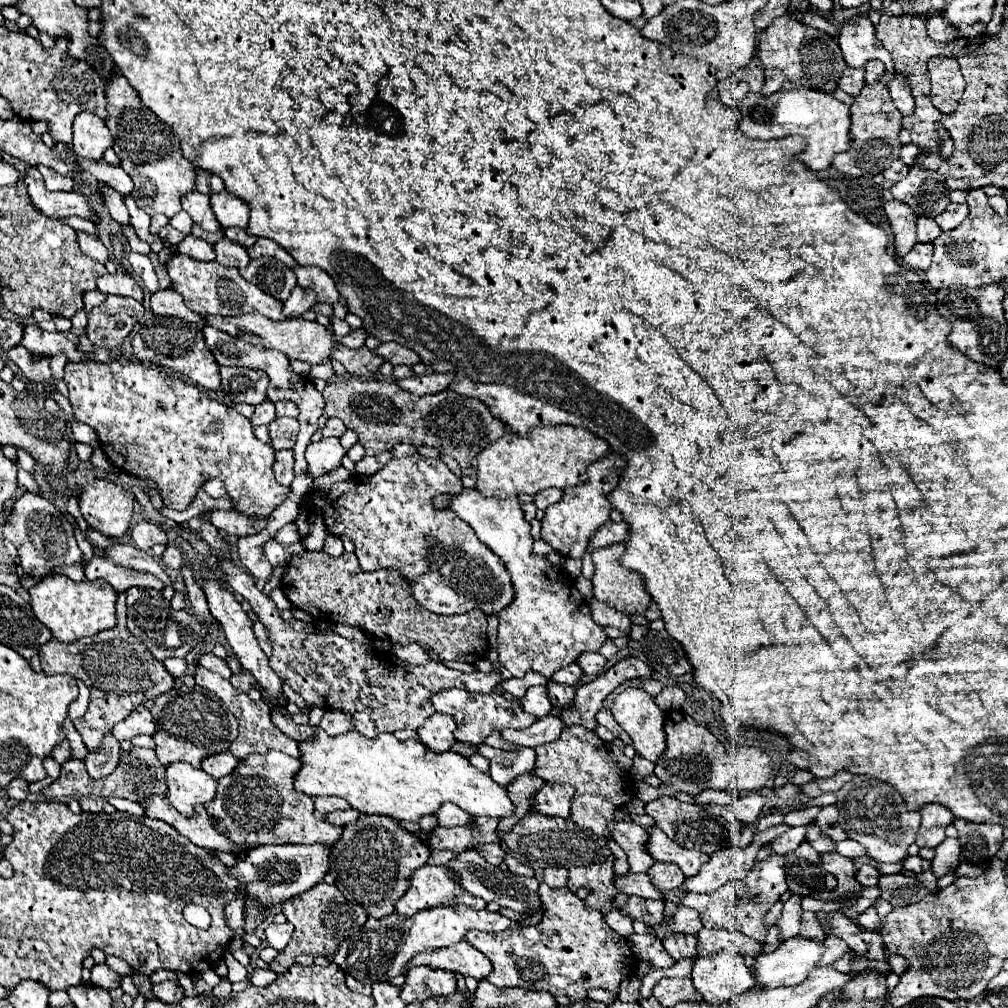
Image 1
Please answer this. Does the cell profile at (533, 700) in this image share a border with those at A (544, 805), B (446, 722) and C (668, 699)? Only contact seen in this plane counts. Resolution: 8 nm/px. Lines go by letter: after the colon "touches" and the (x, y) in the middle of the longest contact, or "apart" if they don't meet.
A: apart
B: apart
C: apart

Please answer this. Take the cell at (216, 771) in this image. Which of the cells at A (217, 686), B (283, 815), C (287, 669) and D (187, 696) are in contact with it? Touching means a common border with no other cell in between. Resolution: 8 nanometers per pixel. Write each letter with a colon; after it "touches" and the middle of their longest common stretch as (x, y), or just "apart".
A: touches (234, 755)
B: touches (230, 773)
C: apart
D: touches (211, 755)

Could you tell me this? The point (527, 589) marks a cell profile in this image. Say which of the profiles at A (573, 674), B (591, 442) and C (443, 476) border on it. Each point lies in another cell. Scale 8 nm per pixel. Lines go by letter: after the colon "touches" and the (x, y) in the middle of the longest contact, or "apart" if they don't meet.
A: touches (562, 667)
B: touches (495, 496)
C: touches (478, 539)

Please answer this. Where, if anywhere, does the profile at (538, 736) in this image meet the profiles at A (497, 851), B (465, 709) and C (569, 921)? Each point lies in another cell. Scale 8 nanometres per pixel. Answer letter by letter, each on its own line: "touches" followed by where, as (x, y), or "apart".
A: apart
B: touches (519, 728)
C: apart

